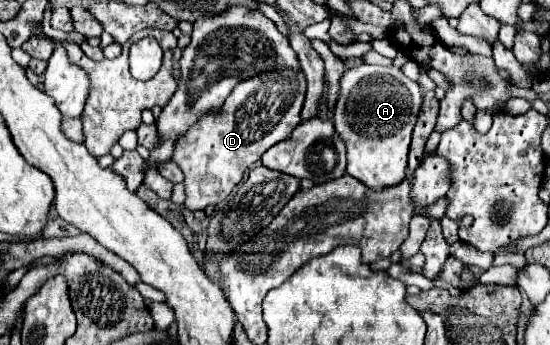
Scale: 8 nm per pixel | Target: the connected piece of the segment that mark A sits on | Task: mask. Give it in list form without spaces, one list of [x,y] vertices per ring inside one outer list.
[[[398,52],[392,66],[360,64],[344,72],[332,122],[348,150],[346,172],[370,188],[386,188],[404,180],[412,128],[422,108],[422,92],[416,82],[406,78],[400,66],[408,60]]]

